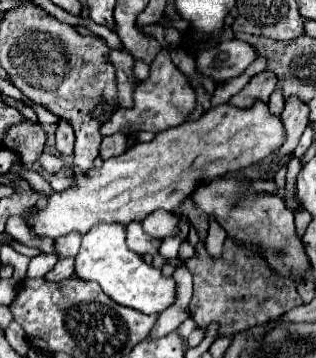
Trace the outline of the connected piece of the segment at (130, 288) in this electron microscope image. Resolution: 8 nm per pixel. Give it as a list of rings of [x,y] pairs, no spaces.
[[[94,225],[94,229],[82,237],[82,247],[76,257],[76,275],[84,281],[100,283],[102,291],[118,305],[132,307],[146,315],[162,313],[176,299],[174,279],[164,277],[160,269],[152,267],[138,253],[128,249],[126,227],[122,225]]]

